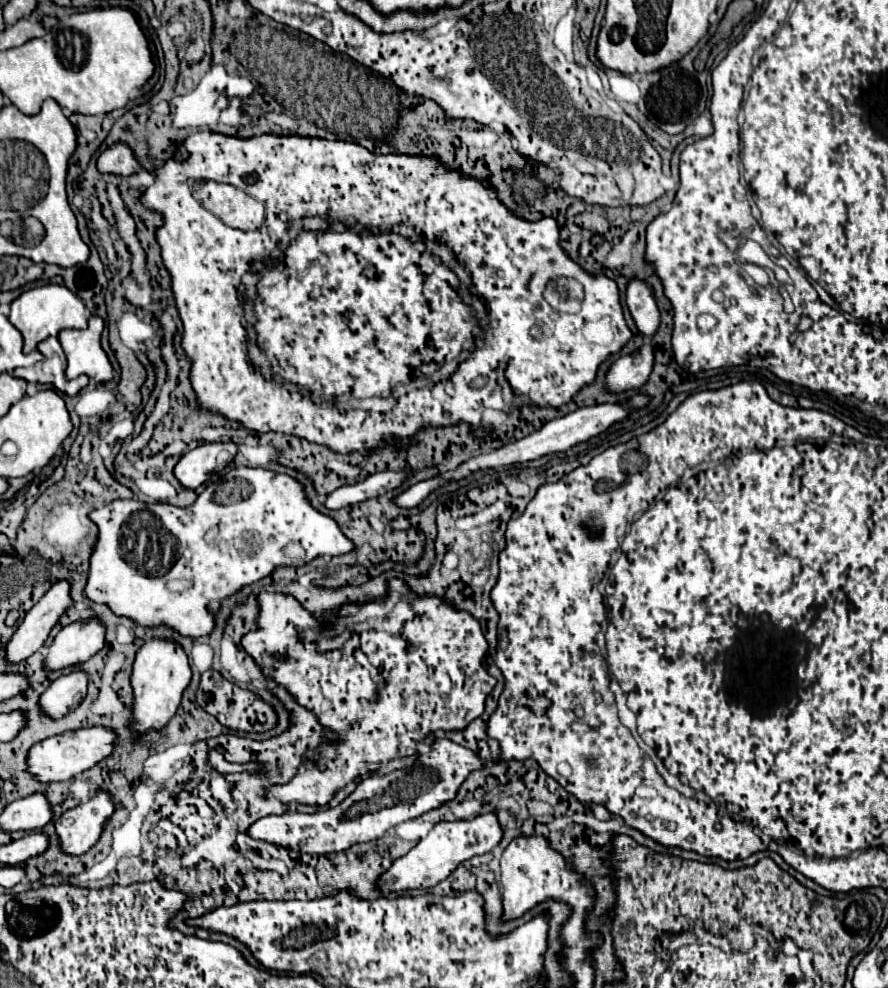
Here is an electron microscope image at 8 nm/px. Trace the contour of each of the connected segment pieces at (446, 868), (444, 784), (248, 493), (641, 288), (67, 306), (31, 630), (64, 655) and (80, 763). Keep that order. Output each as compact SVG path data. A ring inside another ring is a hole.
M492 812L480 814L472 820L440 822L408 854L394 860L392 866L378 876L376 890L382 894L404 892L404 890L428 890L428 888L436 886L438 882L446 880L450 876L450 872L464 860L468 860L476 854L490 852L500 842L500 838L502 838L502 828Z
M442 738L436 740L434 748L418 758L410 770L394 770L386 776L368 776L358 782L356 790L340 802L336 808L320 810L314 814L286 812L284 816L264 816L248 826L246 834L254 840L264 840L268 844L284 846L296 852L330 854L348 850L352 844L368 842L380 838L384 832L392 830L400 822L422 816L424 812L438 808L440 804L456 796L460 784L472 770L480 770L482 760L460 748L460 744Z
M232 468L228 474L224 474L220 480L208 484L198 500L192 506L186 508L178 508L178 506L170 506L170 504L144 504L136 498L132 500L114 500L110 504L106 504L104 508L98 508L94 512L90 512L90 520L98 526L98 538L96 544L92 546L92 556L90 556L90 572L88 572L88 582L84 586L84 596L90 598L92 602L98 604L106 604L116 616L126 616L134 622L138 622L140 626L148 626L148 628L156 628L156 626L168 626L174 632L182 634L182 636L190 636L190 638L198 638L198 636L206 636L212 632L214 628L214 616L208 612L208 602L210 598L228 598L230 594L234 594L236 590L240 590L246 584L252 584L264 576L268 576L276 566L302 566L310 560L314 560L316 556L336 556L336 554L346 554L354 548L354 544L340 532L338 524L324 516L322 512L314 510L304 492L302 486L292 480L288 474L276 474L270 470L262 470L262 468Z
M632 278L626 288L626 304L638 330L646 336L652 336L660 324L660 314L652 286L640 278Z
M46 284L40 288L32 288L22 292L12 304L10 304L10 322L20 330L24 338L24 352L36 350L36 344L42 342L48 336L58 336L64 328L86 328L88 320L84 316L84 302L72 294L66 286L60 284Z
M54 584L44 594L44 598L26 614L24 622L16 628L14 636L4 644L2 650L6 664L18 664L32 656L44 644L52 626L58 622L70 602L70 584Z
M96 620L74 622L58 632L54 642L44 650L44 670L56 672L84 664L104 646L104 626Z
M84 728L64 732L42 742L36 742L26 754L26 772L32 774L38 782L62 782L78 776L80 772L92 768L96 762L106 758L112 752L114 734L108 728Z

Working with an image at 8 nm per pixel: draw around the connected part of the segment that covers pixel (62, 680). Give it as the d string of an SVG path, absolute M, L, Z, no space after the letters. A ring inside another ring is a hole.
M74 670L66 676L60 676L48 686L44 694L40 694L40 714L50 720L64 718L82 702L82 698L86 696L86 686L88 678L82 670Z

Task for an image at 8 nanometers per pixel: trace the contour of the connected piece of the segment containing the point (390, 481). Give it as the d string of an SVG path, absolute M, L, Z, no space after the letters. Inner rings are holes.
M378 472L378 474L372 474L368 476L366 480L362 482L356 482L356 484L348 484L348 486L340 486L336 488L334 492L330 492L324 500L324 506L330 508L330 510L338 510L338 508L344 508L344 506L352 506L352 504L358 504L362 500L368 500L372 496L378 496L386 490L392 490L392 488L398 488L400 482L408 476L408 472Z

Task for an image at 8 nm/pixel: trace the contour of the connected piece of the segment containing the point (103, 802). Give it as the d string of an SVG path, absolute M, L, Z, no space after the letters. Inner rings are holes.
M98 792L92 800L66 810L54 820L58 846L68 856L86 854L100 838L102 826L114 812L110 794Z

